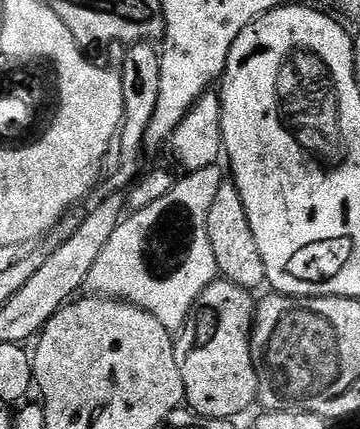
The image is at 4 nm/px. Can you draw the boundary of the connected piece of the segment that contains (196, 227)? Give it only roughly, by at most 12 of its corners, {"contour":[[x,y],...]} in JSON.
{"contour":[[219,167],[120,220],[86,288],[178,330],[216,280]]}

